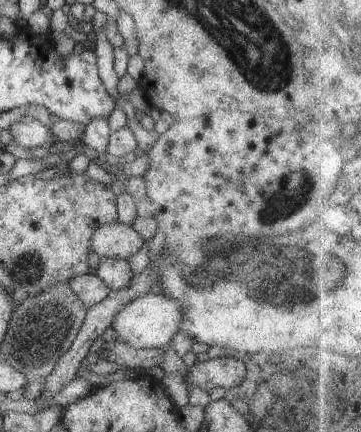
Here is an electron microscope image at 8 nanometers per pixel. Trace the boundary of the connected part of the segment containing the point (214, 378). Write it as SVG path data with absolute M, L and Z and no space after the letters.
M215 356L196 361L188 367L189 373L185 378L189 390L201 387L210 392L217 387L226 391L238 387L247 375L245 365L239 359L229 356Z

